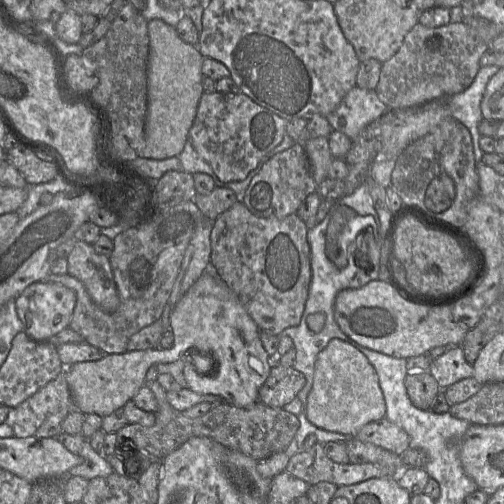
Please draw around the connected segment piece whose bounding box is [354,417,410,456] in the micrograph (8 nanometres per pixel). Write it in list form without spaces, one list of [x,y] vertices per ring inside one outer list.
[[[387,418],[364,425],[354,438],[402,455],[410,447],[409,435]]]

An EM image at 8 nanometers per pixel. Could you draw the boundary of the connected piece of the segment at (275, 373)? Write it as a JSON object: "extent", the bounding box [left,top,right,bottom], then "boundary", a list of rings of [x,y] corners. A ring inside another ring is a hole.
{"extent":[258,364,305,408],"boundary":[[[273,364],[258,391],[258,401],[272,408],[283,408],[291,402],[305,384],[304,375],[293,367]]]}

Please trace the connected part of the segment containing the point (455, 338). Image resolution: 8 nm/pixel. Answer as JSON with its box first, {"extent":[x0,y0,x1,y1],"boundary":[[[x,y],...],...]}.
{"extent":[334,280,470,359],"boundary":[[[372,280],[356,289],[343,289],[335,298],[334,318],[340,329],[366,348],[408,359],[438,346],[459,346],[470,330],[455,321],[451,305],[457,301],[418,302],[406,297],[392,280]]]}

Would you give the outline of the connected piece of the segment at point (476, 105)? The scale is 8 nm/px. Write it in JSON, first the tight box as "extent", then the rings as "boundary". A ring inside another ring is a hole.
{"extent":[445,65,500,163],"boundary":[[[496,65],[480,67],[472,84],[466,90],[445,100],[451,110],[451,116],[464,124],[469,130],[477,163],[481,161],[484,154],[479,144],[481,134],[478,128],[483,120],[480,105],[489,80],[499,70],[500,68]]]}

